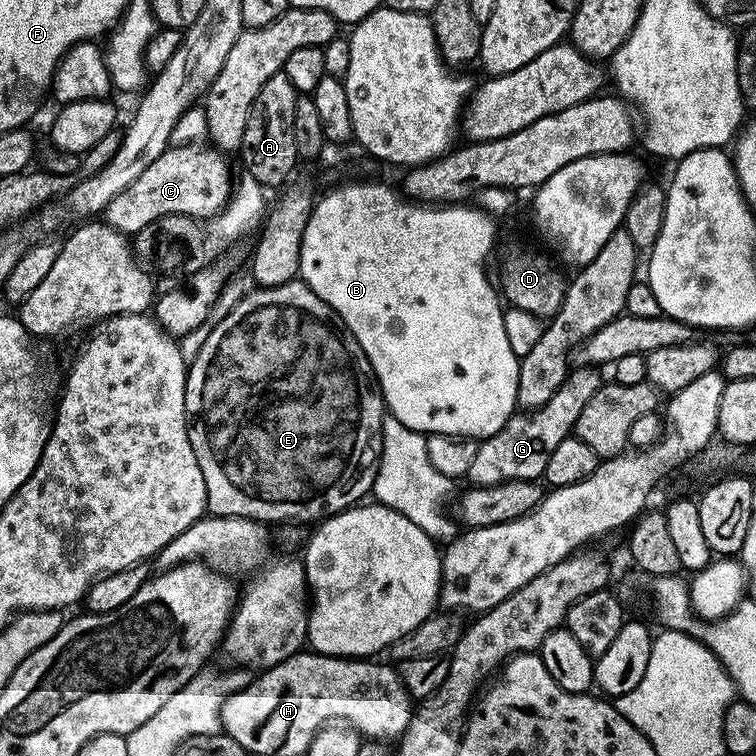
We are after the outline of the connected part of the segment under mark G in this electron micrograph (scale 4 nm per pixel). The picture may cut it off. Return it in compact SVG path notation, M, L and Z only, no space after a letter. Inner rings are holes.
M595 367L591 368L572 368L567 378L558 386L556 393L541 408L521 411L519 414L511 416L494 435L479 441L480 449L478 454L474 454L474 462L470 466L466 477L469 485L478 488L489 488L495 484L504 484L507 480L534 480L539 481L546 470L546 462L550 462L550 454L554 454L558 442L573 435L578 414L594 398L594 394L602 387L602 379Z

